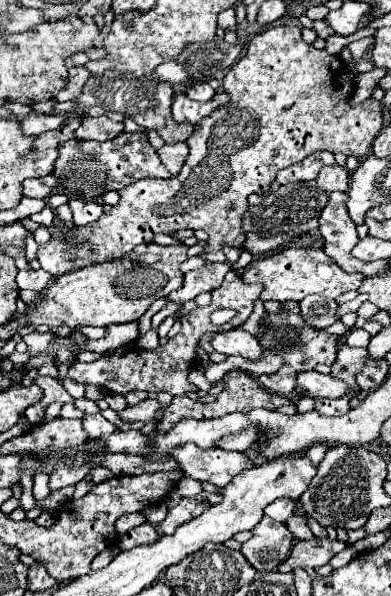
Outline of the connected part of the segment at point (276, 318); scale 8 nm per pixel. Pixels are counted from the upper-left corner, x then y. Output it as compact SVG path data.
M285 301L281 305L283 305L283 311L267 313L263 317L263 327L261 327L261 335L259 335L259 343L263 347L263 359L249 361L243 357L227 357L223 363L211 363L205 371L205 377L209 381L219 381L227 371L237 369L237 367L259 377L265 373L275 373L281 365L291 365L297 373L311 371L311 369L315 369L317 363L333 365L333 361L337 357L337 337L329 335L323 329L307 327L307 323L303 323L303 317L299 315L299 303Z

